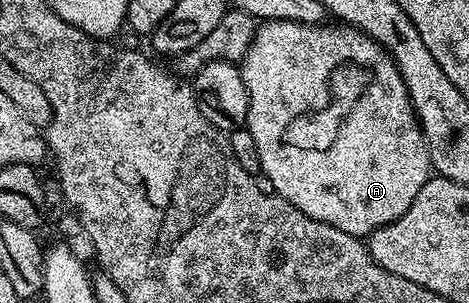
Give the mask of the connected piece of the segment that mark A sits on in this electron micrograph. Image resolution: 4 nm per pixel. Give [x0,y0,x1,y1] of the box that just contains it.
[240,20,432,238]

